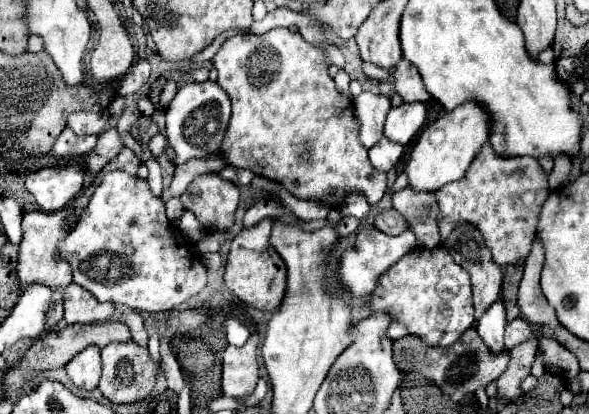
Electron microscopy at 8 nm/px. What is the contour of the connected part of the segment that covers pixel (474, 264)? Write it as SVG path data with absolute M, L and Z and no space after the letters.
M459 223L453 233L447 239L447 249L453 255L453 259L471 275L471 287L473 287L473 303L475 303L475 319L481 317L481 311L485 311L501 293L503 283L503 269L497 265L491 257L491 251L487 251L485 239L481 231L471 223Z

